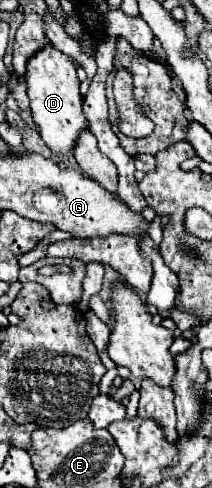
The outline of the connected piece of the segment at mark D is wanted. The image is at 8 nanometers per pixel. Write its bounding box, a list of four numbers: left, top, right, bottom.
[25,46,89,156]

